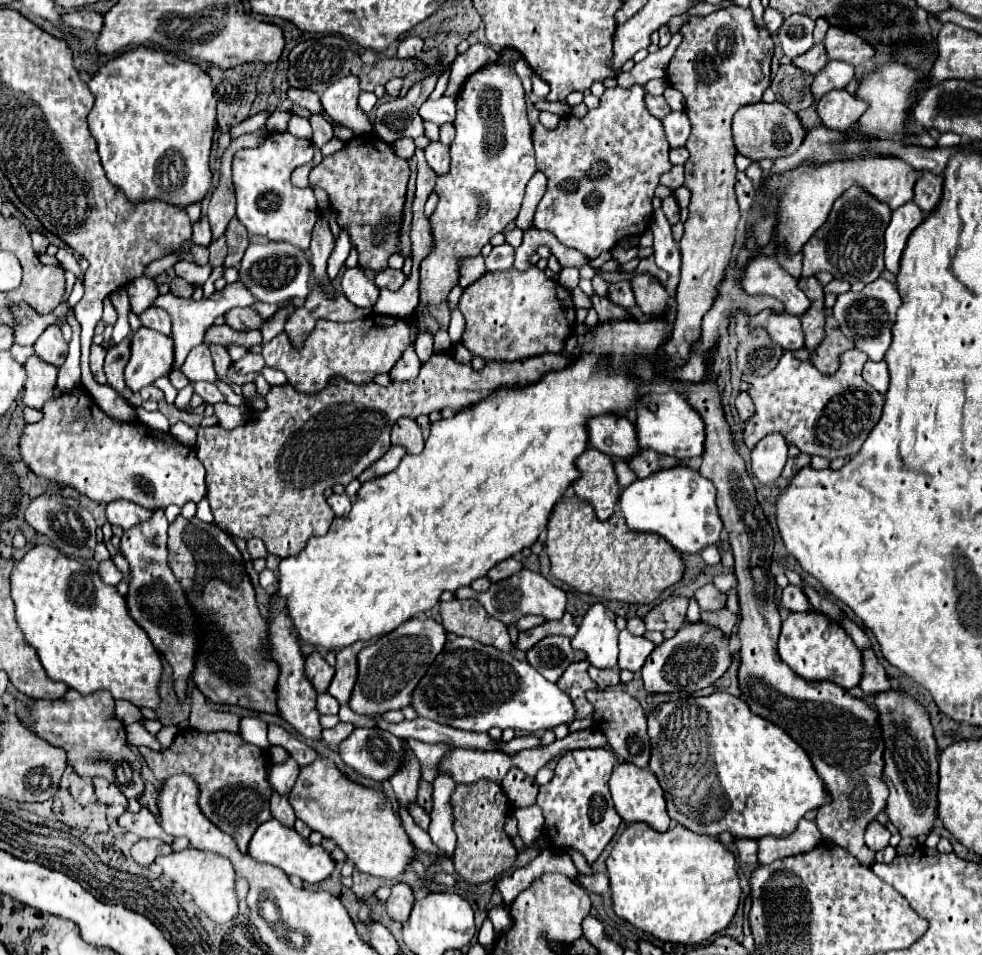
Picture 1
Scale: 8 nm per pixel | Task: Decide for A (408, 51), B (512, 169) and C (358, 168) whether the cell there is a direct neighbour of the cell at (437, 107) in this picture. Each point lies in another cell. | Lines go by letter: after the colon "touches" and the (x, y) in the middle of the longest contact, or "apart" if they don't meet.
A: apart
B: touches (456, 109)
C: apart

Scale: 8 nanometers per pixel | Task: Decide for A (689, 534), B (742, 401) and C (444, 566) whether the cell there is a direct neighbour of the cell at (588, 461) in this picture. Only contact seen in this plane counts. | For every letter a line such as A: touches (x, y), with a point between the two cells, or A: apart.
A: touches (617, 500)
B: apart
C: touches (575, 464)

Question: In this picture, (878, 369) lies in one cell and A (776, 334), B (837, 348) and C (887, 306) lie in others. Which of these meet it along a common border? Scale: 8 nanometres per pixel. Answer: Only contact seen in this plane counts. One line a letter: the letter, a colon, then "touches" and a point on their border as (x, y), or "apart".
A: apart
B: apart
C: touches (875, 361)

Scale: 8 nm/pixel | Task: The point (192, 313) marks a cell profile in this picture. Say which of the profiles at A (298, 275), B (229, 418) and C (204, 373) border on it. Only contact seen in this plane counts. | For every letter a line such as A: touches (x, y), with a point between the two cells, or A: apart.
A: touches (248, 289)
B: apart
C: touches (189, 352)

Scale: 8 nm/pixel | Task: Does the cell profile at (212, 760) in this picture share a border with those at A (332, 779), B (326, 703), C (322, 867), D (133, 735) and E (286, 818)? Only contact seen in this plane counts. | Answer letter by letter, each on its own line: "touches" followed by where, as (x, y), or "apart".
A: apart
B: apart
C: touches (254, 831)
D: touches (151, 747)
E: touches (269, 804)

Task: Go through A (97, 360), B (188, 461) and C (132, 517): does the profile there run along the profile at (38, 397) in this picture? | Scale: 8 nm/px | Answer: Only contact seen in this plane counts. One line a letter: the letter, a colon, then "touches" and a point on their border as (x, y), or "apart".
A: apart
B: touches (45, 402)
C: apart

